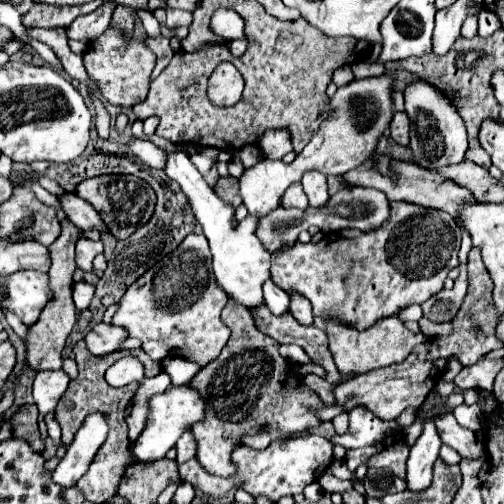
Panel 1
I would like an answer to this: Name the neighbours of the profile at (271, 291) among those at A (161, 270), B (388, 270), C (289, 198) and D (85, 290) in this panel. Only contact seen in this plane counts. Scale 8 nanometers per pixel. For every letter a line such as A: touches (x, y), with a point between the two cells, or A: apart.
A: apart
B: touches (279, 287)
C: apart
D: apart

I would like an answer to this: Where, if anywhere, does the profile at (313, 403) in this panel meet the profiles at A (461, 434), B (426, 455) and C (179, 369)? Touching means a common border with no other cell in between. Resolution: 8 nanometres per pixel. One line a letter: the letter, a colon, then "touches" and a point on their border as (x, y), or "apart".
A: apart
B: apart
C: touches (195, 375)

